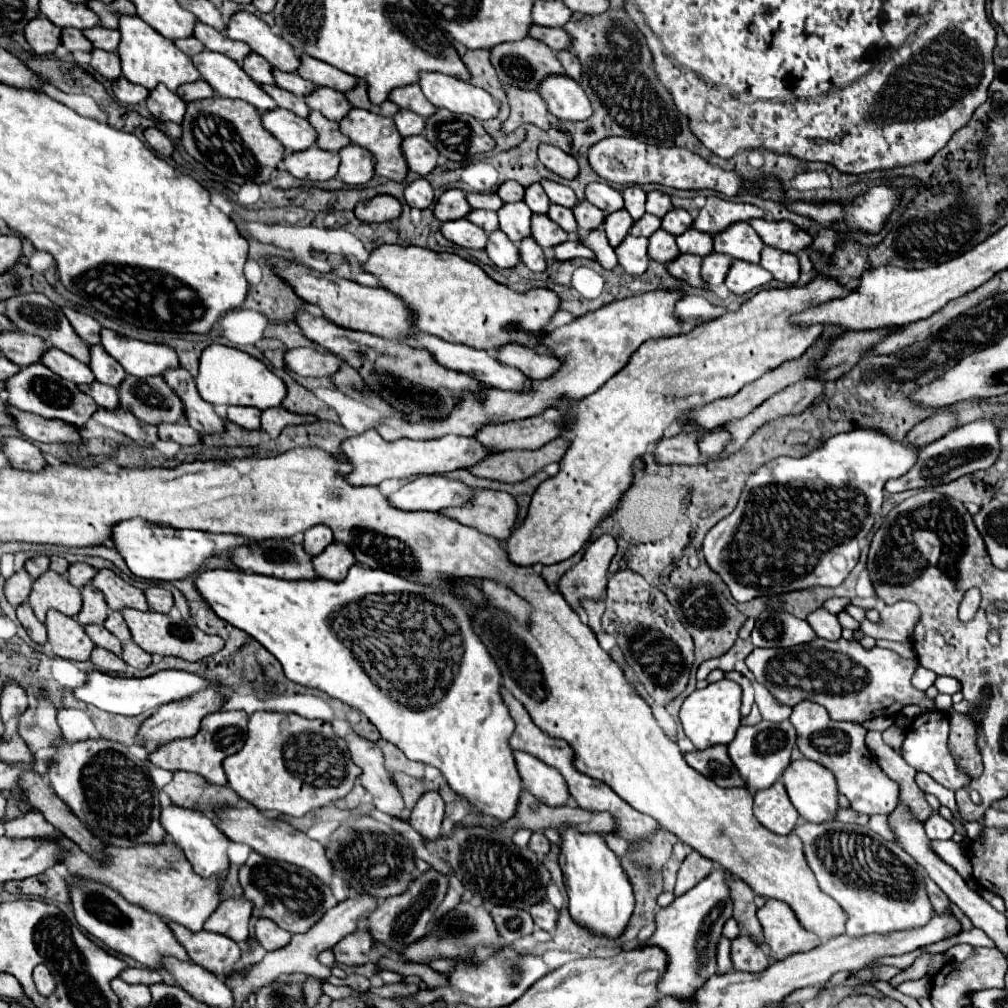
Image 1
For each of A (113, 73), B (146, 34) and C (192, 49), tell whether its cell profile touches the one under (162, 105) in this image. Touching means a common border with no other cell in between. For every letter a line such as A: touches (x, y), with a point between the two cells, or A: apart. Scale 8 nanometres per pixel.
A: apart
B: touches (165, 85)
C: apart

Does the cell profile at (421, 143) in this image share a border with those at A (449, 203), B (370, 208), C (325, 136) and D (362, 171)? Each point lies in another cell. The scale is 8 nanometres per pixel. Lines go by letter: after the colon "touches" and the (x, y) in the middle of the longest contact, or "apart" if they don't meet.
A: apart
B: apart
C: apart
D: apart

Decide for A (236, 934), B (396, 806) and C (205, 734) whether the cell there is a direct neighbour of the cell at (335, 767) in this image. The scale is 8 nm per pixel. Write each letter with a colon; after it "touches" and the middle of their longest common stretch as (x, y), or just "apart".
A: apart
B: touches (351, 758)
C: touches (235, 752)

